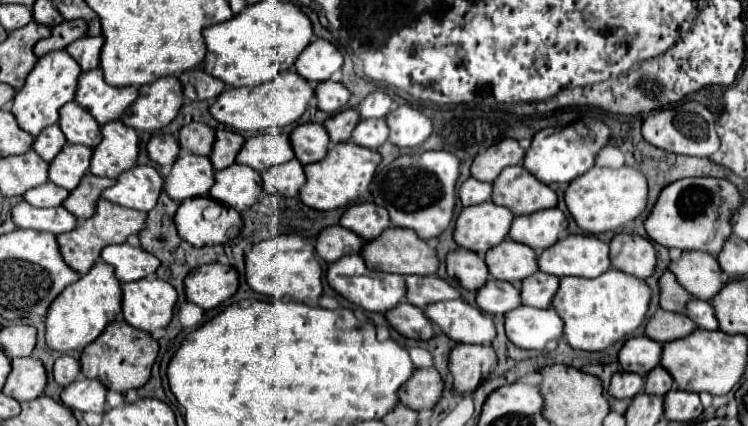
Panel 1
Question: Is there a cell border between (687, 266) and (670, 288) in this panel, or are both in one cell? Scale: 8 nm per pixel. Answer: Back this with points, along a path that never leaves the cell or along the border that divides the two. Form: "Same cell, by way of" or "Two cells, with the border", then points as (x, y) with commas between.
Two cells, with the border (669, 271), (677, 277), (681, 286), (686, 288), (687, 292), (690, 292), (694, 298)

